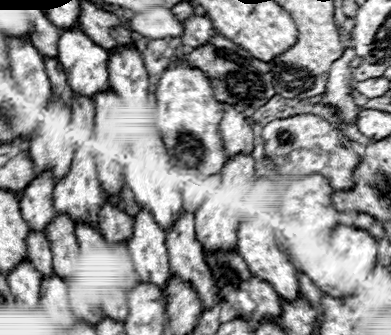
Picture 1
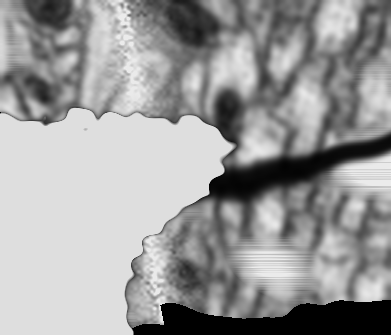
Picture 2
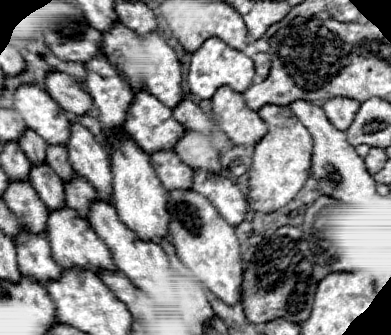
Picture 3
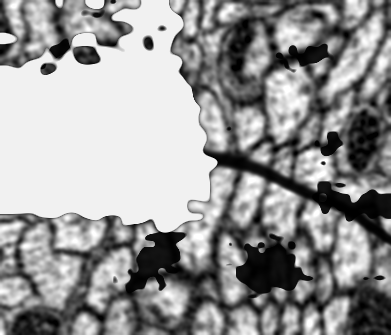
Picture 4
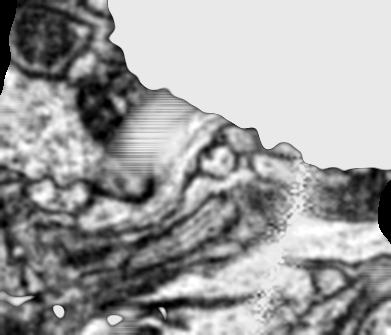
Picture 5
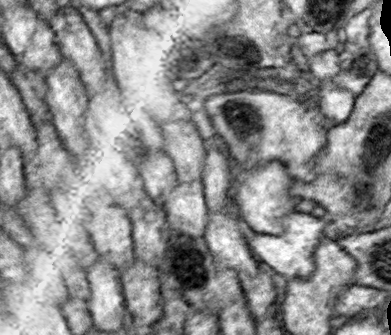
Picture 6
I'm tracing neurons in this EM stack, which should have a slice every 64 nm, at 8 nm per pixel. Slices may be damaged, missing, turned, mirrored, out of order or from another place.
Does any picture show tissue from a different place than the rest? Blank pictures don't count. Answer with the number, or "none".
5

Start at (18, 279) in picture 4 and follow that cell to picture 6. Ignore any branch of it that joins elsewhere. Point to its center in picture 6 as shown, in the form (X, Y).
(354, 299)

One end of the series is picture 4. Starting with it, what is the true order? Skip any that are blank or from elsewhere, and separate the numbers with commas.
4, 3, 2, 1, 6

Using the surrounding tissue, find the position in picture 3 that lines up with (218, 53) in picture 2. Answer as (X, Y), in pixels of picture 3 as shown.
(239, 264)

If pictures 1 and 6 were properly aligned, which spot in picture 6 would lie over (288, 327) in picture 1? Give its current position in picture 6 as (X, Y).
(254, 314)

